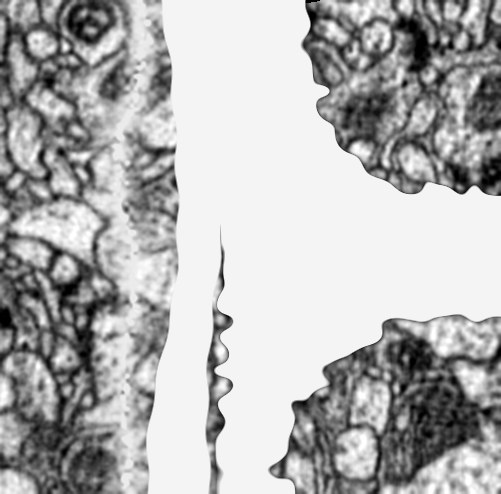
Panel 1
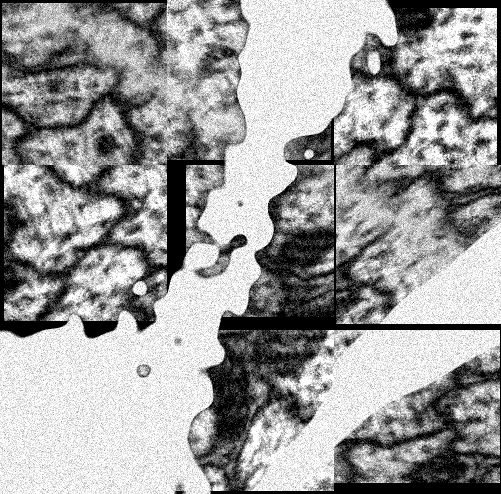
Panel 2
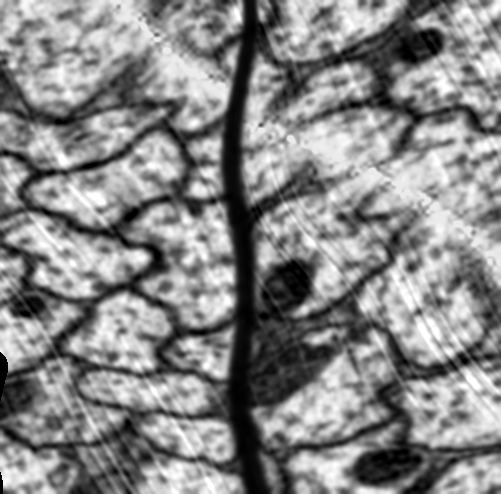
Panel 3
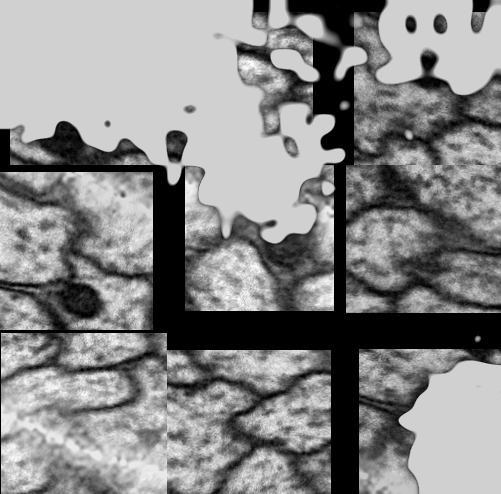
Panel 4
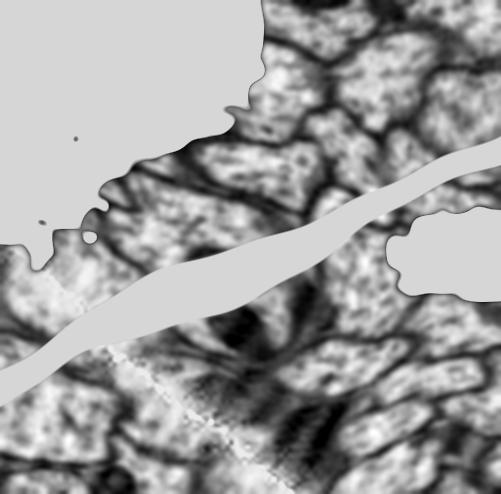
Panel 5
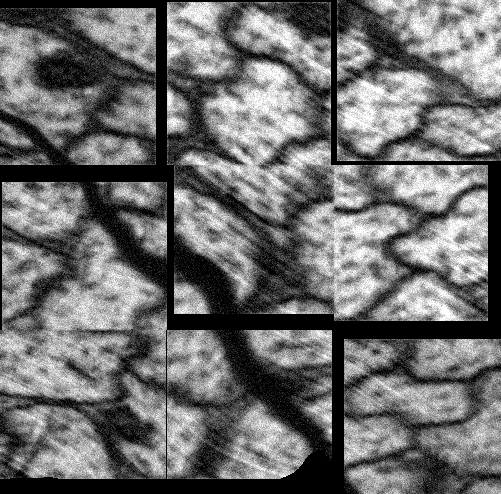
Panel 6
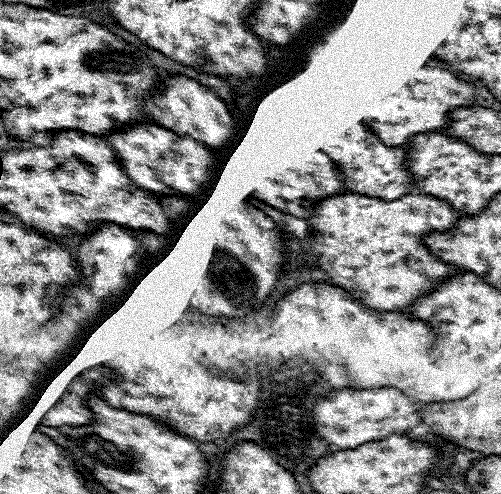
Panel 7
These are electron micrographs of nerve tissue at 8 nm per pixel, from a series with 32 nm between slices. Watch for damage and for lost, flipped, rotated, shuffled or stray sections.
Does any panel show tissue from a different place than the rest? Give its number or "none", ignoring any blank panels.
1

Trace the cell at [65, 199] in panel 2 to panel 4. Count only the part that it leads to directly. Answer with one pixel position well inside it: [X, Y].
[298, 420]

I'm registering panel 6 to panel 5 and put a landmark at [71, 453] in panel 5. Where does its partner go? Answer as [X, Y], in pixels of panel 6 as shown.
[70, 391]

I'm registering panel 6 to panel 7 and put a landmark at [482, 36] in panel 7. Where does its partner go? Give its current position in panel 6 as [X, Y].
[458, 29]

